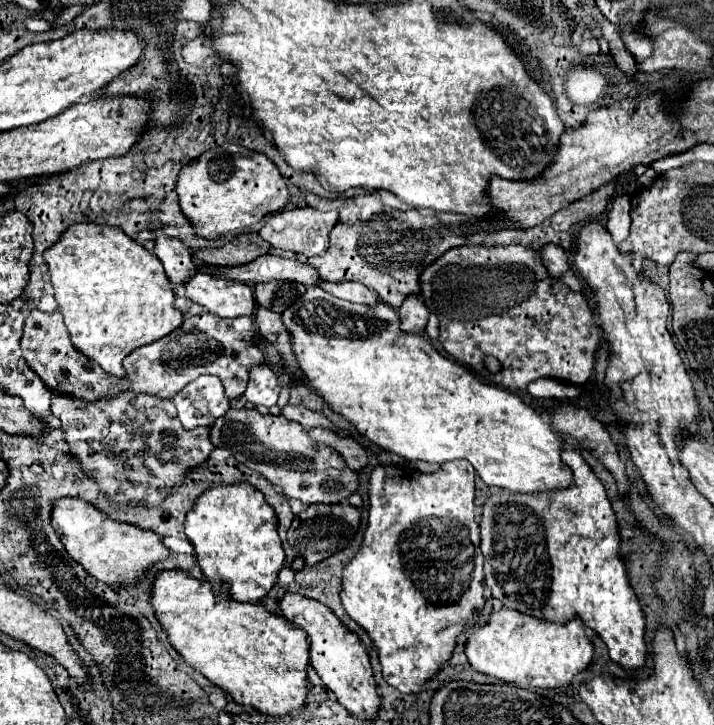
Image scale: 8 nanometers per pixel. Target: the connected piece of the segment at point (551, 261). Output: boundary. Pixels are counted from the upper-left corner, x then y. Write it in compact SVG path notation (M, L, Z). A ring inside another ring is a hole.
M546 244L544 250L542 250L542 260L544 260L544 266L548 268L548 274L552 274L552 278L560 278L564 272L570 270L570 264L568 264L568 256L564 252L562 246L556 246L556 244Z

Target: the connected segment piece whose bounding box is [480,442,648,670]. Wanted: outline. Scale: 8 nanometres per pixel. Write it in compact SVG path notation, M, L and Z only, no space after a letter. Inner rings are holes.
M564 442L562 452L564 464L574 472L574 486L558 492L542 494L518 494L510 490L498 490L484 504L480 518L482 530L482 554L486 586L492 596L498 598L506 608L520 614L536 616L540 620L566 624L576 616L586 628L592 628L608 646L610 658L622 668L640 670L646 664L646 618L642 604L628 582L626 566L620 556L620 534L614 510L606 498L606 490L594 476L584 458Z

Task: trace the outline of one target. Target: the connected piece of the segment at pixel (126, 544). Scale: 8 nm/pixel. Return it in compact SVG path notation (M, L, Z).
M60 498L54 502L52 526L60 534L72 560L84 566L84 570L110 588L124 588L146 578L146 572L158 562L170 556L162 538L152 530L142 530L128 522L112 520L102 510L94 508L82 498Z

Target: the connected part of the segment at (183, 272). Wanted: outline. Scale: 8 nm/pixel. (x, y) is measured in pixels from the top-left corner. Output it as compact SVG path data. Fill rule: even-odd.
M152 222L150 230L158 236L158 238L156 238L154 254L162 260L168 278L170 278L176 286L182 286L184 282L188 282L188 280L198 272L198 266L196 266L190 250L188 250L178 238L166 236L162 224Z

